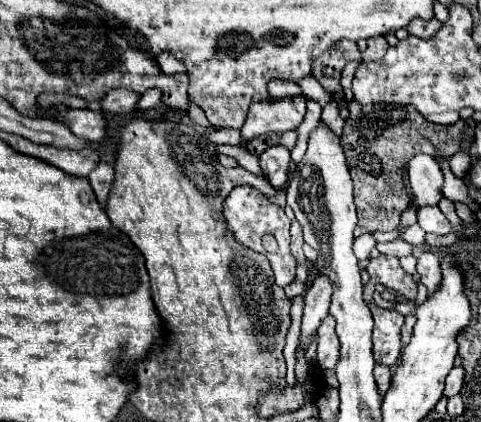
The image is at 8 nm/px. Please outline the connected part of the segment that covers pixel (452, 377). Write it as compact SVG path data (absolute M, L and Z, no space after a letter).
M455 366L451 372L449 372L449 376L447 376L447 382L445 382L445 396L455 396L455 394L459 394L459 390L461 390L461 386L463 386L463 378L465 378L465 370L463 370L463 366Z

